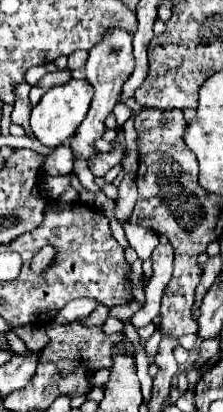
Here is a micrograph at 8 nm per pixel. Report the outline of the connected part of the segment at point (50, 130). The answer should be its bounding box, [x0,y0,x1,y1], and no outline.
[31,78,93,148]

